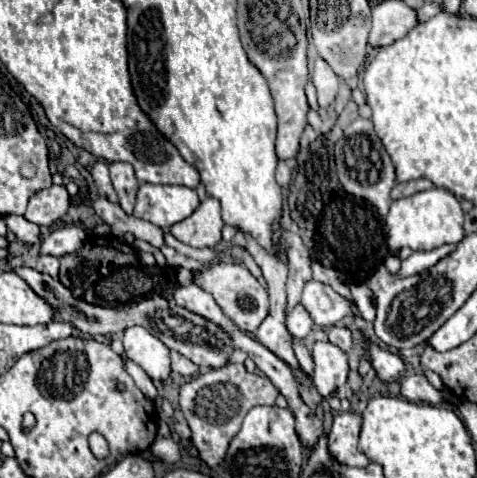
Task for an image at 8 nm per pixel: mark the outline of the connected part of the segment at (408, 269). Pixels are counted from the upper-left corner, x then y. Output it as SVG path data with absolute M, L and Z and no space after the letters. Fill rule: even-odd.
M442 245L438 249L432 249L432 251L426 251L426 253L412 253L408 259L402 261L400 265L400 271L394 273L394 277L410 277L410 275L418 275L430 267L434 267L444 255L450 255L452 251L456 249L456 245Z

